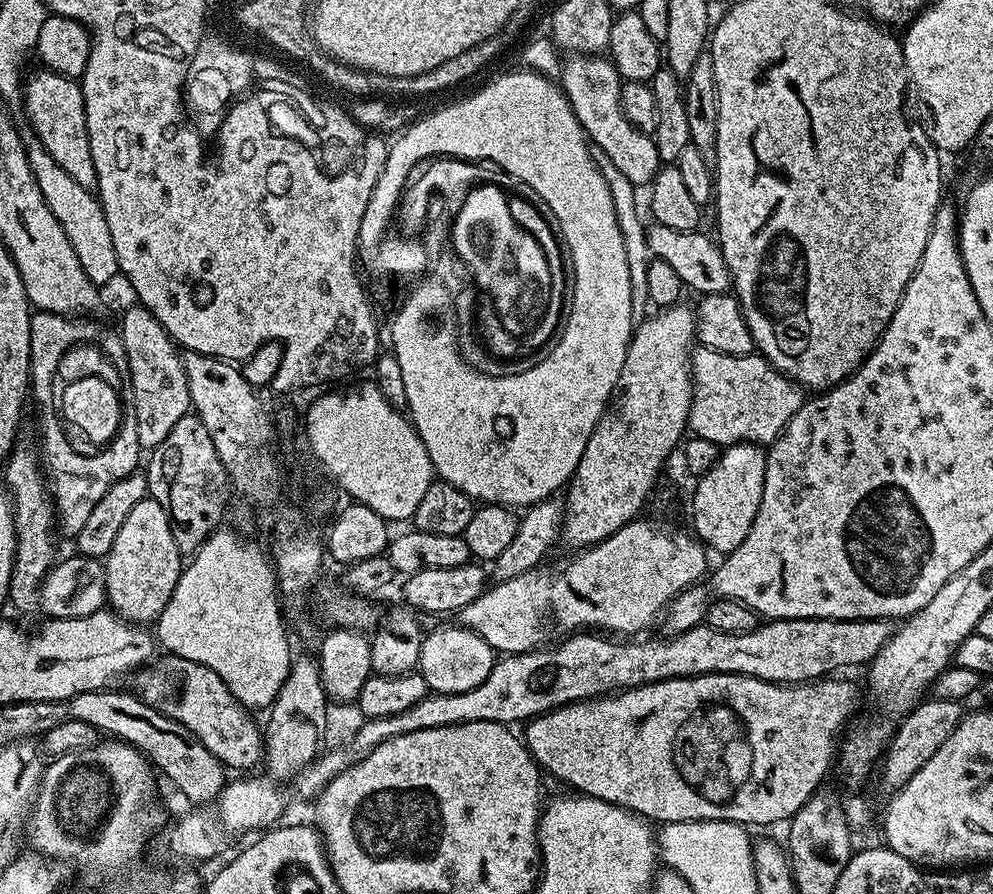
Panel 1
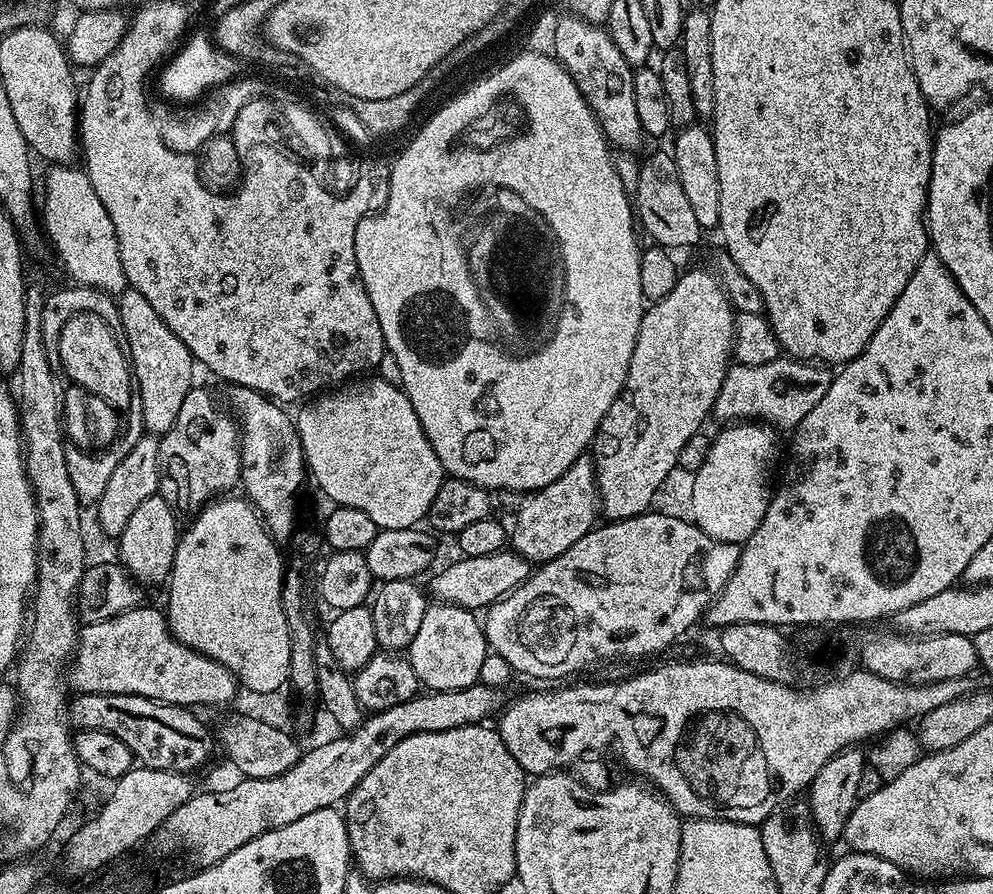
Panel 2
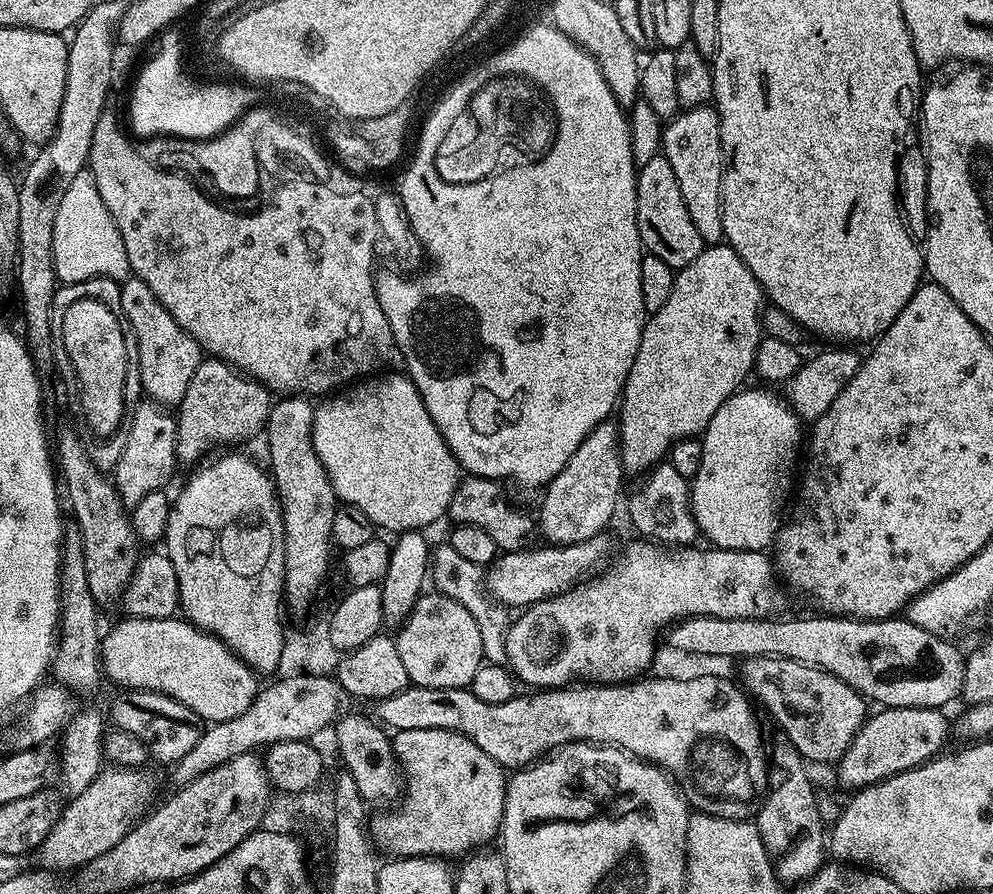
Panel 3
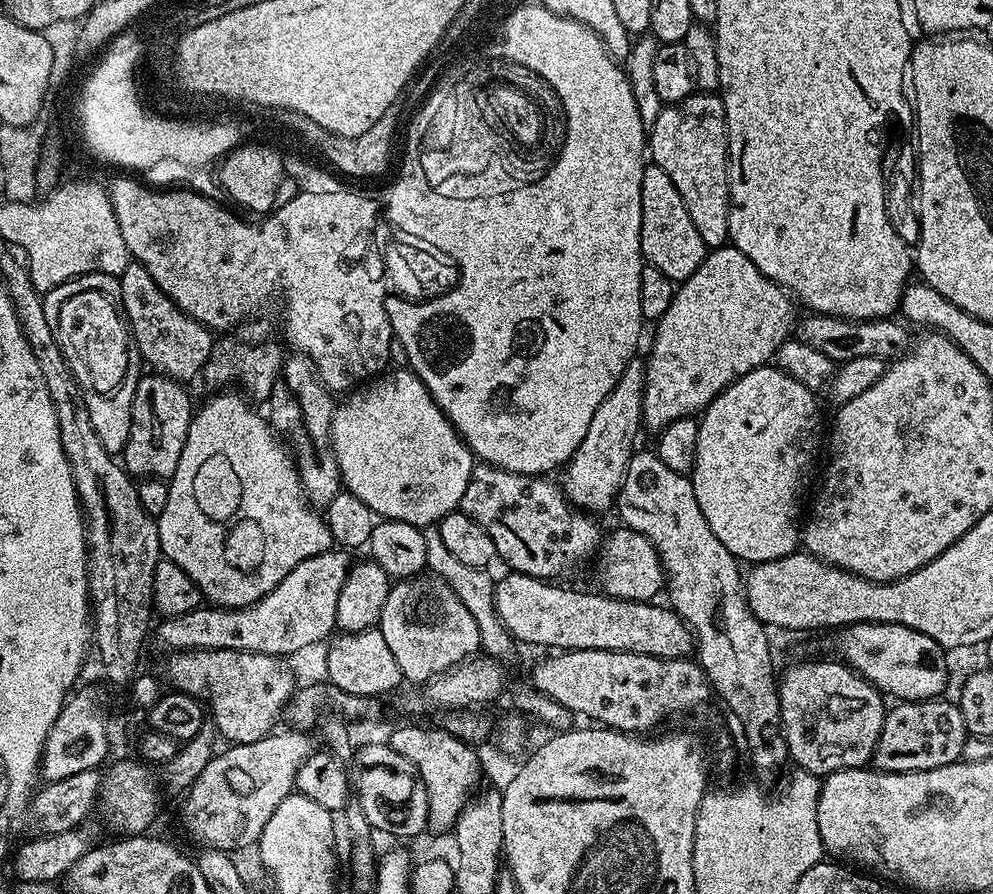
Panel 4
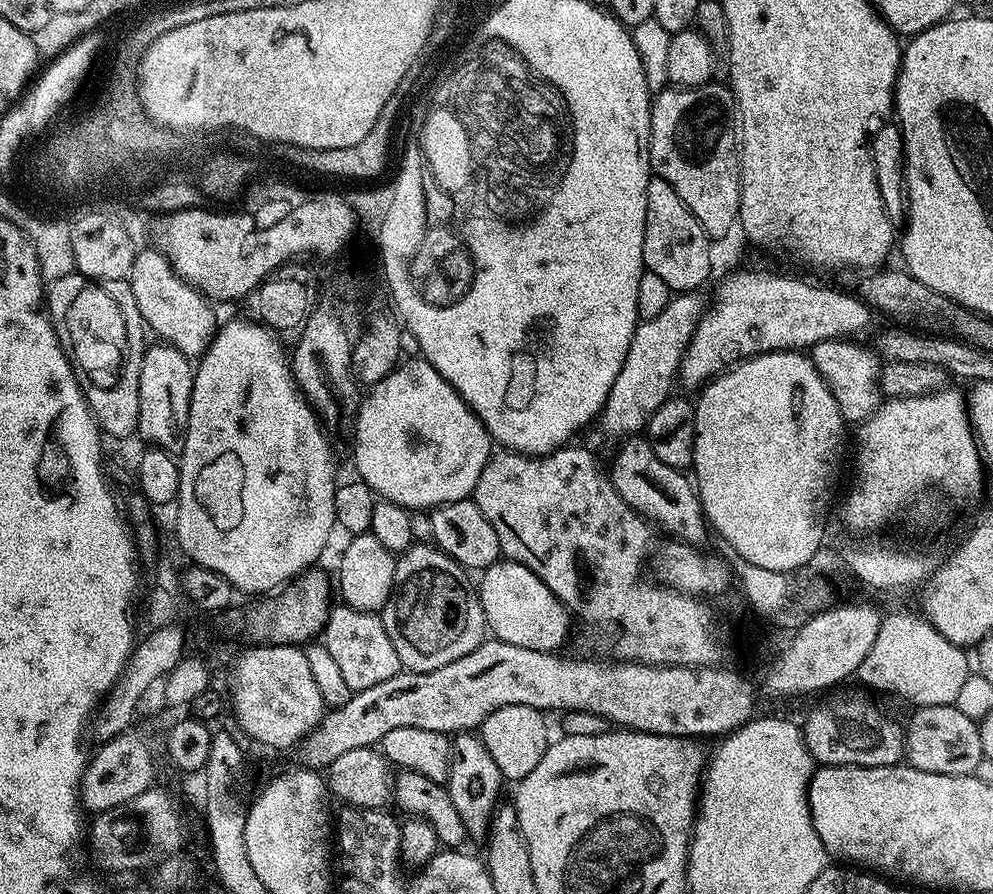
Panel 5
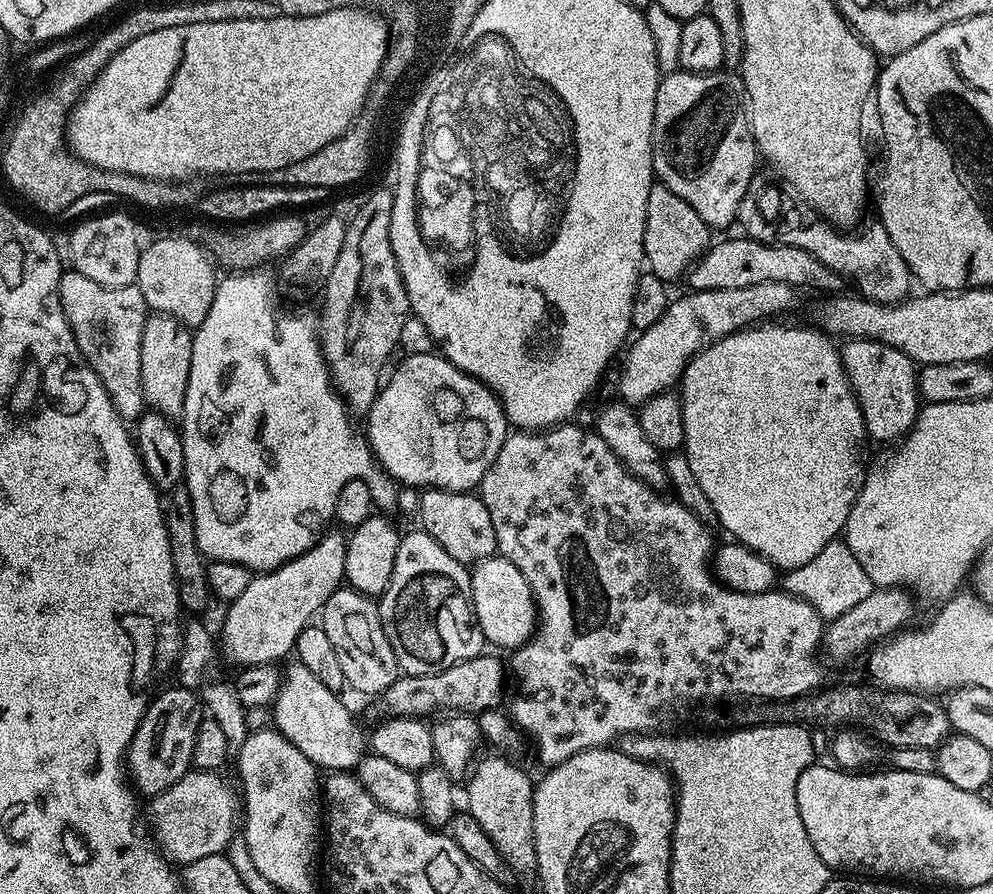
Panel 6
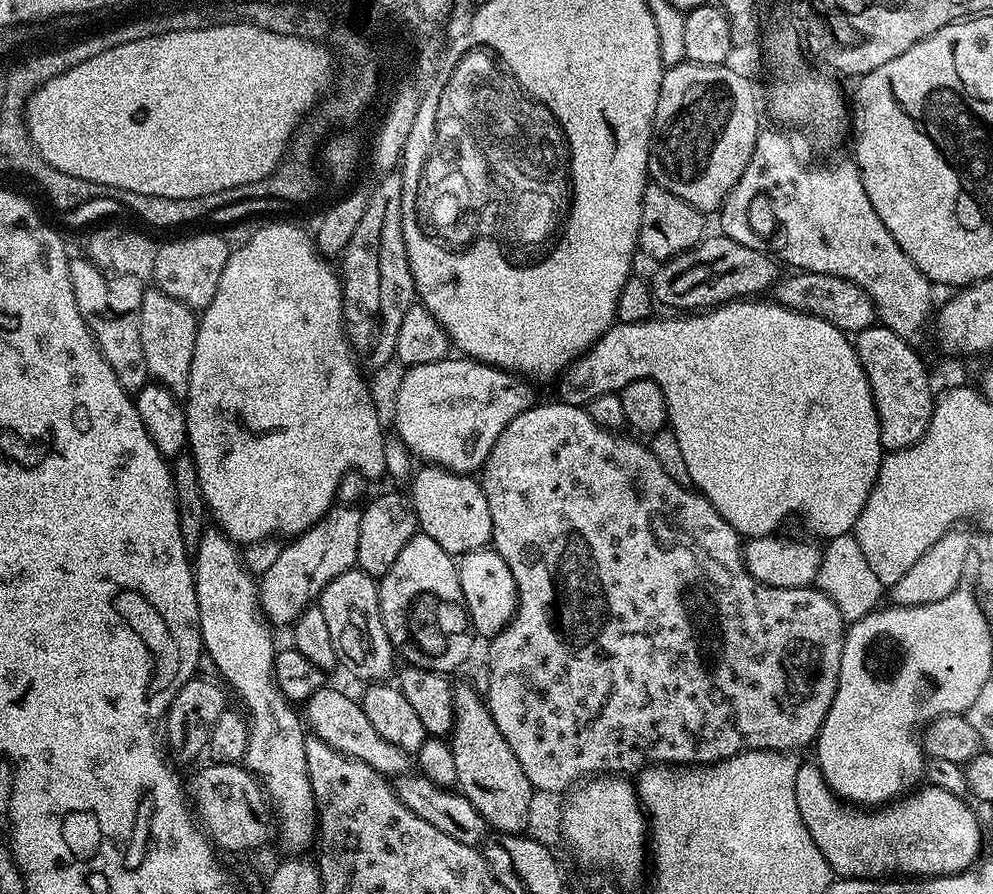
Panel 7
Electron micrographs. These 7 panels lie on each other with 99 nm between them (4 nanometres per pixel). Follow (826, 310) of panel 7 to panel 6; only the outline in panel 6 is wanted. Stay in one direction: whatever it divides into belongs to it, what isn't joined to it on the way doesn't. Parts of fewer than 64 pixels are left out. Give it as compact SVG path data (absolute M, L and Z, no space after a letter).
M758 282L758 286L738 286L726 290L702 290L701 292L688 290L685 293L685 296L680 296L677 300L675 297L669 303L662 318L658 318L658 322L654 322L654 326L643 329L637 335L640 337L636 341L633 339L627 345L628 357L625 358L624 365L620 368L619 399L623 403L639 406L658 394L675 389L689 362L709 344L730 335L731 332L739 332L742 328L756 326L767 318L775 317L772 315L794 307L801 296L793 284L786 282Z

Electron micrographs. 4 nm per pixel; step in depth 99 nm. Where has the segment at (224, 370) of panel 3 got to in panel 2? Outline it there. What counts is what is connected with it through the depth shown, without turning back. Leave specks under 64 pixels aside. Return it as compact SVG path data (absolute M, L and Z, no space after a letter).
M193 386L182 401L178 418L174 426L159 437L160 441L160 490L158 495L172 507L177 514L189 512L195 514L205 504L223 497L233 491L232 487L240 484L240 430L237 421L227 411L220 409L220 404L200 386Z

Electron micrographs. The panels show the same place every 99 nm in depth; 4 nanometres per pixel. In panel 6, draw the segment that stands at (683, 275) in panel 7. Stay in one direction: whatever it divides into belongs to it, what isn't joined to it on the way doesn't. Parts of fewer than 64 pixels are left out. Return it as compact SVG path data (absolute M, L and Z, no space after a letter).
M724 240L721 244L713 243L708 251L688 269L686 273L687 287L701 292L702 290L726 290L738 286L758 286L758 282L786 282L793 284L797 290L804 290L804 287L817 288L824 294L836 294L841 291L842 278L830 266L822 266L814 254L797 248L791 243L788 244L763 244L760 240Z

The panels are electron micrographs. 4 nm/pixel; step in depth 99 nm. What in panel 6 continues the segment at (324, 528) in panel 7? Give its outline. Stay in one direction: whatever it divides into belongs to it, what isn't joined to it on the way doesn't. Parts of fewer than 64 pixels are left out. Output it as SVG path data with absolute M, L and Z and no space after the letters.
M328 532L319 537L298 558L280 564L272 572L253 575L250 586L227 605L224 625L218 632L218 648L232 664L237 666L273 664L296 646L298 634L317 619L324 603L345 583L345 537Z

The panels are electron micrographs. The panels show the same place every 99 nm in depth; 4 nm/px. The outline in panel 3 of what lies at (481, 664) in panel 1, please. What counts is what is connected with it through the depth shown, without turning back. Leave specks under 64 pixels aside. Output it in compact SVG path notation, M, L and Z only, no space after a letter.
M439 594L421 595L408 619L398 628L394 639L398 654L402 654L402 664L406 666L409 681L417 688L468 688L481 664L485 663L482 636L478 623L458 601Z

